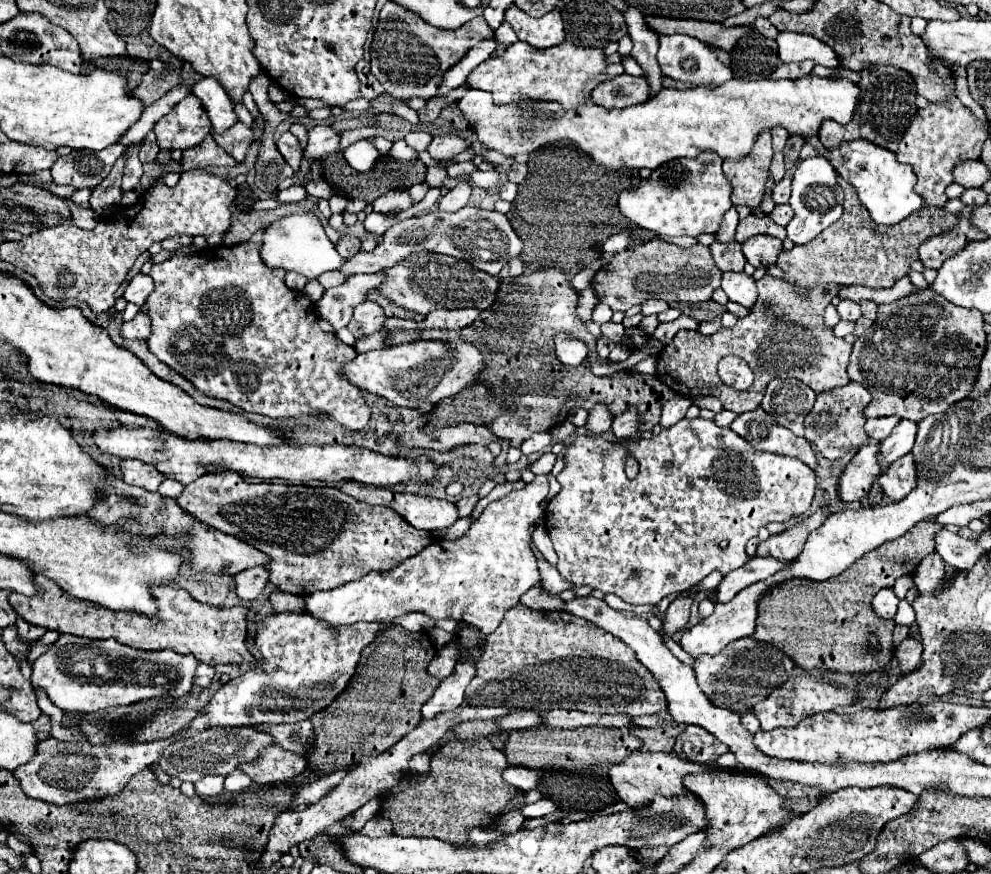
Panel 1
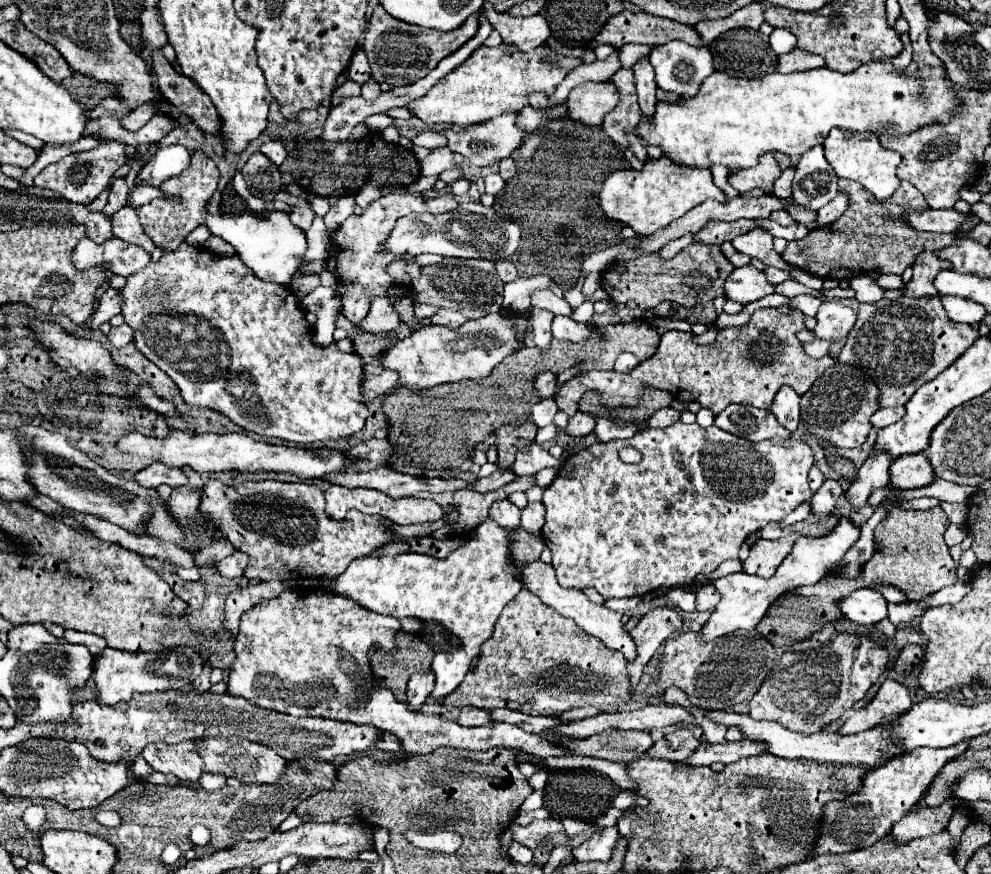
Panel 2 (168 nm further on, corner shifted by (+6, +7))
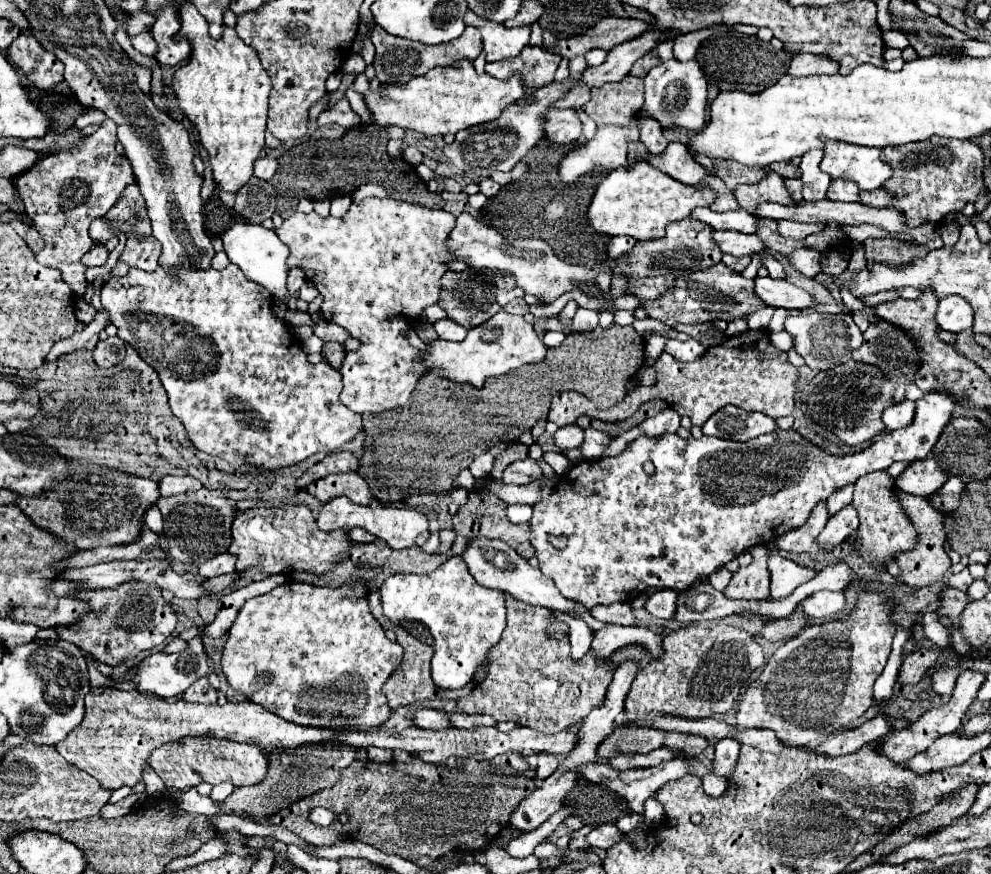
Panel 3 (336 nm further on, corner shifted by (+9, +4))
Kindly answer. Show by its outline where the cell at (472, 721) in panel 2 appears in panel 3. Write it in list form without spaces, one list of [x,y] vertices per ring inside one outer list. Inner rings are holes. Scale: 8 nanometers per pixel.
[[[418,709],[414,715],[414,725],[422,729],[444,731],[450,729],[450,715],[438,709]]]

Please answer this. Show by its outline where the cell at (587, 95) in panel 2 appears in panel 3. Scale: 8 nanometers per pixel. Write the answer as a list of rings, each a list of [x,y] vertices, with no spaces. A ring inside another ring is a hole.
[[[550,107],[546,111],[546,137],[554,143],[570,143],[582,135],[582,121],[576,109]]]

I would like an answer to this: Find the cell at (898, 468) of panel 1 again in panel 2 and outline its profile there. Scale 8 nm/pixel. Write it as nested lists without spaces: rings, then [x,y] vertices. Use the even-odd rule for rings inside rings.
[[[923,452],[917,456],[901,456],[901,460],[893,460],[889,474],[891,474],[891,486],[901,490],[923,488],[935,482],[933,466]]]

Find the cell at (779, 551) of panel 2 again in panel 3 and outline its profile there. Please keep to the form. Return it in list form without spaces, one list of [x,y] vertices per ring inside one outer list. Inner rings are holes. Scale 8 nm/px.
[[[758,545],[750,549],[752,563],[740,567],[724,595],[728,599],[766,599],[770,595],[770,573],[768,573],[768,547]]]

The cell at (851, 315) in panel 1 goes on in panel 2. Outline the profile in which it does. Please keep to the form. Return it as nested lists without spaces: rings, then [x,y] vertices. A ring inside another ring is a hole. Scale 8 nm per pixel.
[[[827,300],[819,306],[815,314],[817,326],[813,328],[813,336],[817,340],[829,340],[829,342],[841,342],[849,336],[849,332],[855,326],[855,312],[839,302]]]

